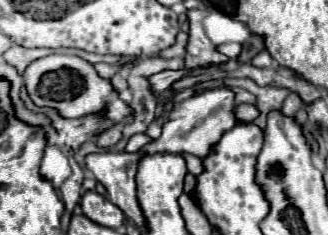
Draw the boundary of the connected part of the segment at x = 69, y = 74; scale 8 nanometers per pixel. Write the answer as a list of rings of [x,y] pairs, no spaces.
[[[47,55],[35,59],[23,71],[23,79],[29,97],[37,107],[51,107],[65,119],[101,115],[105,121],[115,125],[127,125],[133,121],[133,109],[121,101],[119,93],[111,85],[111,79],[99,77],[95,67],[77,55]]]

